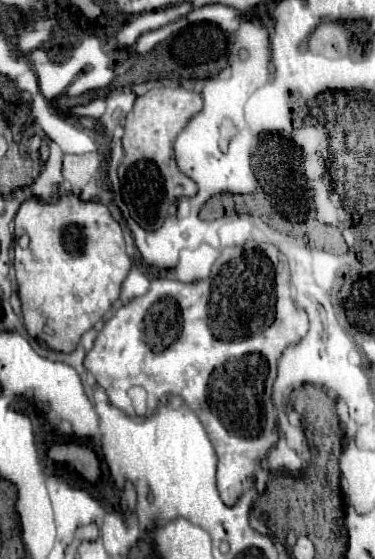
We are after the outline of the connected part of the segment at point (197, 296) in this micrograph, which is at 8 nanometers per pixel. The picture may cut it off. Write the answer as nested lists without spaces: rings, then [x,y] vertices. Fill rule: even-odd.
[[[250,242],[246,246],[224,248],[218,256],[212,276],[196,284],[156,278],[150,290],[128,302],[98,332],[94,348],[84,366],[104,388],[110,404],[134,416],[128,390],[142,386],[148,392],[150,412],[164,396],[180,396],[204,424],[218,456],[218,492],[226,506],[234,506],[244,490],[250,488],[248,476],[256,472],[262,458],[280,438],[274,404],[270,400],[276,380],[276,364],[282,352],[298,344],[308,332],[308,318],[290,298],[288,262],[272,244]]]

